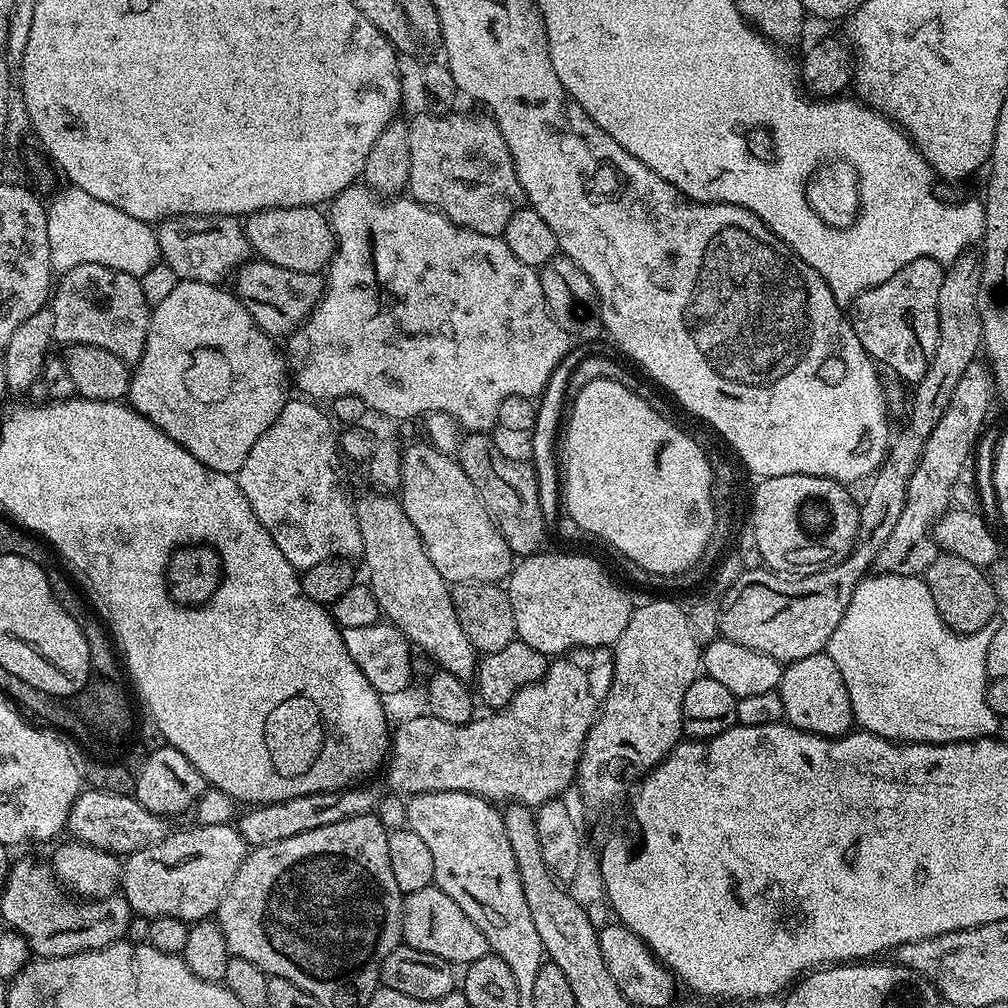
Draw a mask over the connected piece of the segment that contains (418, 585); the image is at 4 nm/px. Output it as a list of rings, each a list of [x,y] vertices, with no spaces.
[[[368,490],[365,496],[355,497],[354,507],[358,530],[362,530],[362,561],[368,567],[367,583],[376,595],[383,619],[393,624],[413,649],[425,652],[437,669],[449,672],[465,682],[476,674],[478,653],[466,638],[454,614],[452,589],[447,580],[434,570],[434,562],[422,546],[414,522],[406,518],[406,510],[392,494],[377,494]]]

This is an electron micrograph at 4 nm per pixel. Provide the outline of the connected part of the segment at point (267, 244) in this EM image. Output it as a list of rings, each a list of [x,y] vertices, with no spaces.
[[[319,207],[267,208],[243,221],[248,247],[259,259],[286,270],[323,273],[336,252],[336,235]]]

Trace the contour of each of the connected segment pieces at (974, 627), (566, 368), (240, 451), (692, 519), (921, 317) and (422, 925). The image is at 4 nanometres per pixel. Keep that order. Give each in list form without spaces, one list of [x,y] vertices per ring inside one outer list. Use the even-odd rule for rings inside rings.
[[[949,552],[938,554],[922,573],[930,598],[934,598],[934,606],[938,606],[938,614],[950,630],[965,636],[993,623],[992,615],[998,607],[997,589],[992,580],[988,581],[988,575],[985,569],[974,566],[974,562],[966,562],[966,558],[958,558]]]
[[[585,341],[575,345],[571,351],[564,356],[551,375],[550,382],[544,387],[536,404],[534,427],[530,433],[532,439],[531,463],[535,470],[536,481],[538,482],[539,508],[542,510],[545,527],[552,528],[557,525],[560,517],[560,468],[558,460],[554,458],[554,444],[558,442],[560,429],[562,426],[562,408],[566,406],[567,384],[571,372],[587,356],[601,355],[604,348],[599,341]],[[561,418],[561,420],[560,420]],[[560,426],[560,429],[558,430]]]
[[[181,280],[178,287],[163,302],[154,305],[154,311],[148,317],[148,337],[144,353],[130,372],[130,383],[126,395],[130,401],[130,407],[138,414],[145,416],[151,424],[156,424],[158,430],[162,430],[171,440],[178,442],[178,446],[182,446],[187,452],[194,454],[198,458],[198,462],[202,462],[210,470],[235,474],[239,472],[244,456],[250,454],[254,442],[258,442],[260,433],[268,429],[278,414],[282,414],[282,406],[286,402],[286,395],[284,396],[286,364],[283,359],[276,360],[276,348],[268,343],[272,343],[269,337],[262,334],[260,329],[253,325],[250,314],[240,305],[235,295],[230,294],[229,289],[227,292],[224,286],[206,286],[197,280]]]
[[[598,380],[590,382],[588,386],[575,399],[571,401],[572,417],[567,417],[566,431],[562,436],[562,446],[564,442],[564,460],[562,456],[562,504],[566,509],[566,514],[574,518],[574,522],[580,527],[581,533],[589,532],[592,536],[597,536],[600,540],[605,540],[612,548],[617,548],[616,552],[621,556],[632,559],[638,566],[651,572],[654,575],[674,576],[682,572],[687,572],[688,568],[695,563],[696,559],[703,554],[710,542],[710,534],[714,528],[715,506],[712,499],[706,494],[706,479],[714,474],[714,468],[708,465],[709,453],[699,448],[692,441],[689,433],[679,423],[672,423],[653,415],[651,409],[645,407],[643,400],[637,399],[635,391],[628,391],[626,386],[616,384],[612,380]]]
[[[918,258],[902,266],[902,270],[886,278],[886,282],[866,290],[850,305],[852,329],[858,334],[858,342],[862,342],[866,354],[877,365],[885,364],[890,371],[909,380],[912,386],[926,374],[928,357],[934,354],[938,290],[944,269],[945,265],[934,258]]]
[[[438,887],[414,890],[404,896],[402,914],[402,940],[414,950],[426,951],[447,960],[453,966],[467,966],[478,958],[489,955],[490,945],[486,934],[466,918],[462,906]]]

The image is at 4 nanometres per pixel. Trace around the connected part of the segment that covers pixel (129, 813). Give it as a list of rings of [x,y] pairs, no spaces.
[[[88,788],[81,791],[80,797],[76,799],[66,828],[75,839],[84,844],[110,852],[117,858],[126,858],[131,852],[146,850],[146,846],[154,846],[165,840],[170,834],[168,824],[169,821],[165,817],[146,810],[146,806],[138,803],[135,795],[119,796]]]

